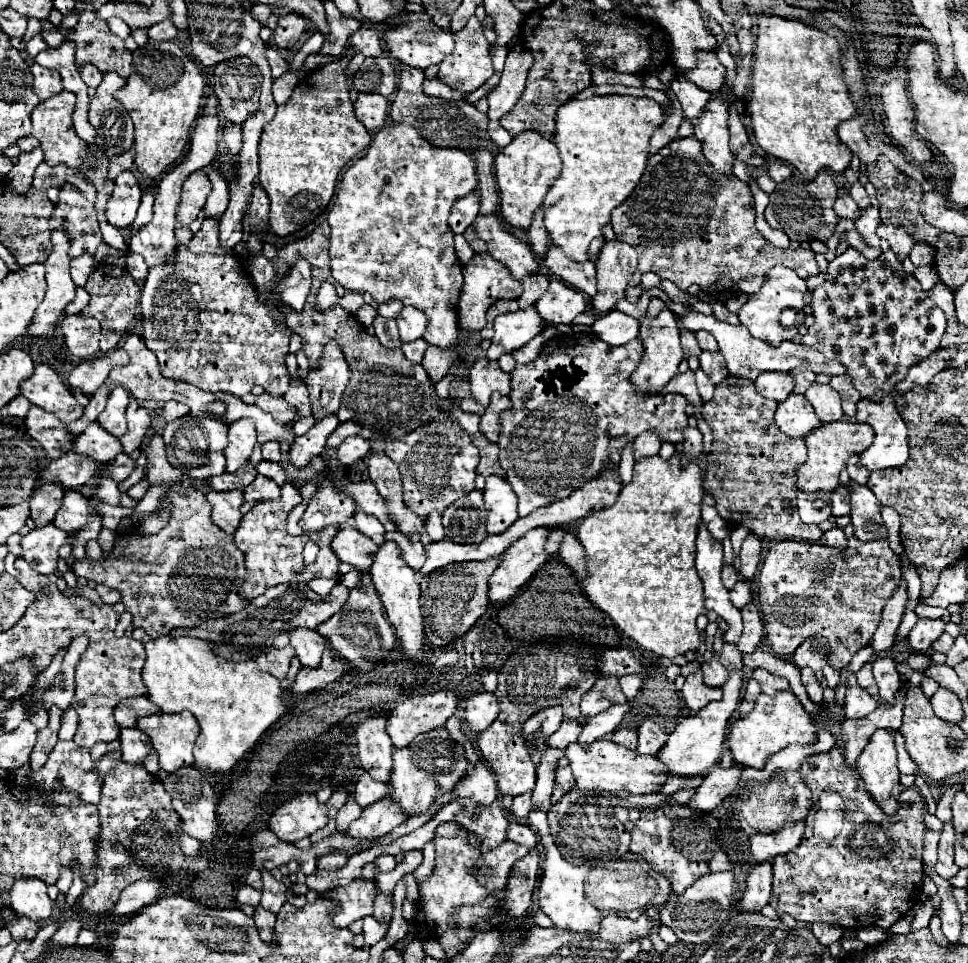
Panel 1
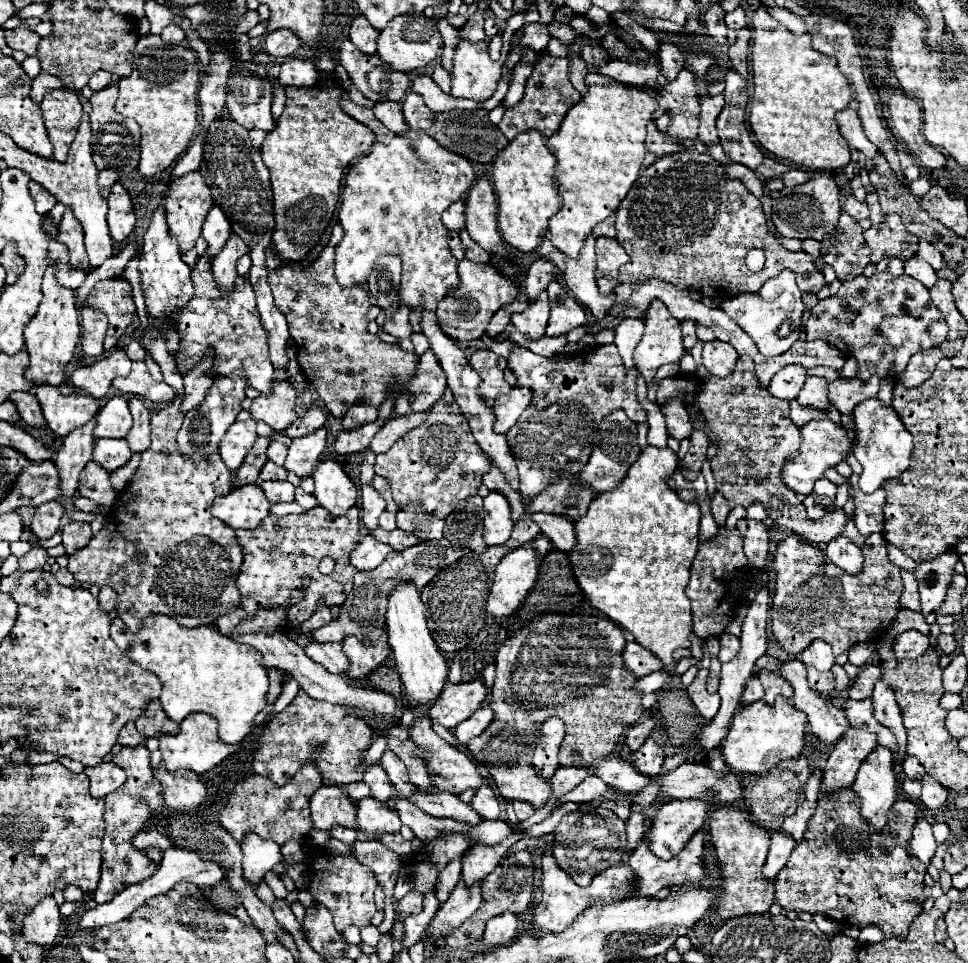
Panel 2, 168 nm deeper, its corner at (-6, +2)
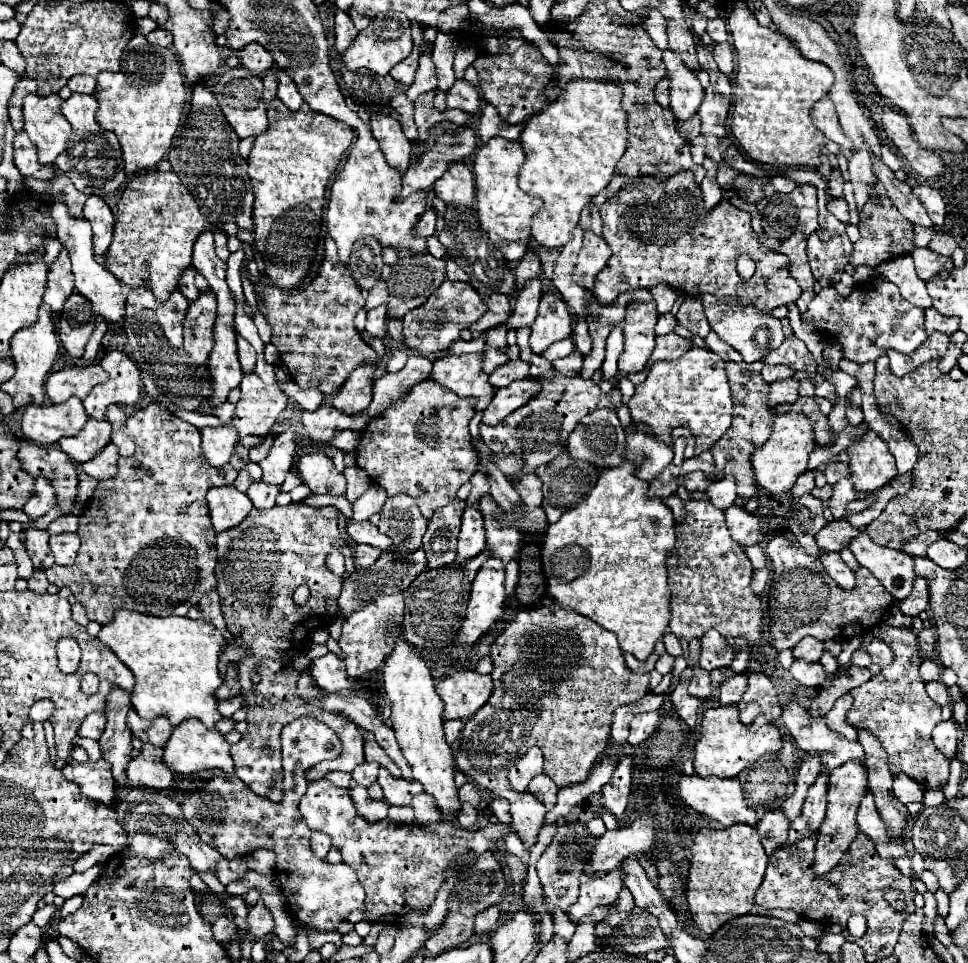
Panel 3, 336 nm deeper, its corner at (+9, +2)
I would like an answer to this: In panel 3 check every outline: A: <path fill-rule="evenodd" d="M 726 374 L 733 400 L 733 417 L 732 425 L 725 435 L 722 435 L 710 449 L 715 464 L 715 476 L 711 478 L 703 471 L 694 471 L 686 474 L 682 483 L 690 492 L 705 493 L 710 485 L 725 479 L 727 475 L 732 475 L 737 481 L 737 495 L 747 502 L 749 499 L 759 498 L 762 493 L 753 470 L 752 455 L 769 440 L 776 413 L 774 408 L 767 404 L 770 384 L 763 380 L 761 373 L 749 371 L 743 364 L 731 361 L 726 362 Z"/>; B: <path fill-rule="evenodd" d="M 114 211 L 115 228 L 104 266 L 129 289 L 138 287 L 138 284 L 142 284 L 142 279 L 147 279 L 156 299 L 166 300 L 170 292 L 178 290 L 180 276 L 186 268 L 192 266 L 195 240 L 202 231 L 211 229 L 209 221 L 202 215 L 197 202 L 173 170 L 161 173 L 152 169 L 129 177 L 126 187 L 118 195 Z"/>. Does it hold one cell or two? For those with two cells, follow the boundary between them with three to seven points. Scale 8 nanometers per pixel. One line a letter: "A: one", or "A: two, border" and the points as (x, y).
A: one
B: one

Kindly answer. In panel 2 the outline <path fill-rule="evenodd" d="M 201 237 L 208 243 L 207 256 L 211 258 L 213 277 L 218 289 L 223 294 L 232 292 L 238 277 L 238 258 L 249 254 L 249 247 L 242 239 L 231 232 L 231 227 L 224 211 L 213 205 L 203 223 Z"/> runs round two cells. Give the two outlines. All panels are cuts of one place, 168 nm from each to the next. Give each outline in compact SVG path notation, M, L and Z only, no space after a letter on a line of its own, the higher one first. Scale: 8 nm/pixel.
M213 205L203 223L201 237L208 243L205 251L209 258L214 258L217 252L228 242L231 227L224 211Z
M231 232L228 242L217 252L216 257L211 258L211 269L213 277L217 280L218 289L223 294L232 292L235 287L235 280L238 277L238 258L249 254L249 247L245 246L242 239Z

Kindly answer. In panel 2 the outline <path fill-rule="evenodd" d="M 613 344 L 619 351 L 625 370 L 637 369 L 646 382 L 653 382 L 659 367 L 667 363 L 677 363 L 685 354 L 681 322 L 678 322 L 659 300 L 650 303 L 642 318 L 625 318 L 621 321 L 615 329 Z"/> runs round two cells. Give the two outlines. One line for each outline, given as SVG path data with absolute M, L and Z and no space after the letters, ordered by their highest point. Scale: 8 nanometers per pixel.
M659 300L650 303L642 320L644 320L645 328L642 338L640 338L640 342L634 350L634 366L642 374L646 382L653 382L659 367L667 365L667 363L677 363L685 354L681 322L678 322L668 311L664 303L661 303Z
M625 318L615 329L613 344L622 358L625 370L635 368L633 354L636 345L640 342L645 328L642 318Z

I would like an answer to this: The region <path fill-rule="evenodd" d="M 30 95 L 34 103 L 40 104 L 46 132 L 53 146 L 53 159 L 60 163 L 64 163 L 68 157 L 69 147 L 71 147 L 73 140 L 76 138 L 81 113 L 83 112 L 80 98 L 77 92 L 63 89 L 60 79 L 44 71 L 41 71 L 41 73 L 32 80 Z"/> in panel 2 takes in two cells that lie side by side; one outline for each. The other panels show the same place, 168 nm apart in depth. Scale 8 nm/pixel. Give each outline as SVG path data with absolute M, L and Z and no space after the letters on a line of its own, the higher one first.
M41 71L41 73L32 80L30 89L31 99L34 103L39 104L44 100L44 95L47 94L48 91L53 91L58 88L63 88L60 79Z
M58 88L48 91L40 109L50 143L53 159L60 163L67 160L69 147L76 138L83 106L77 92Z

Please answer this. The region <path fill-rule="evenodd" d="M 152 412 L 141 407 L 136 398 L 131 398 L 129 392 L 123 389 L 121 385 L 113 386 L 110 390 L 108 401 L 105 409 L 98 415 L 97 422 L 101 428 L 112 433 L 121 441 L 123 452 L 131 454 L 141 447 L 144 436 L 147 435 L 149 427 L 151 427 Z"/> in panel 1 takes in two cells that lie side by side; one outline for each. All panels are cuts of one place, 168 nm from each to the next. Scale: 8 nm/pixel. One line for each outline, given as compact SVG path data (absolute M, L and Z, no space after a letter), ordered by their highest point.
M121 385L113 386L110 390L105 409L98 415L97 422L101 428L122 438L127 431L125 411L130 404L131 396Z
M131 398L130 404L127 405L125 416L127 420L126 434L119 438L121 441L123 452L131 454L141 447L144 436L147 435L149 427L151 427L152 412L141 407L136 398Z

